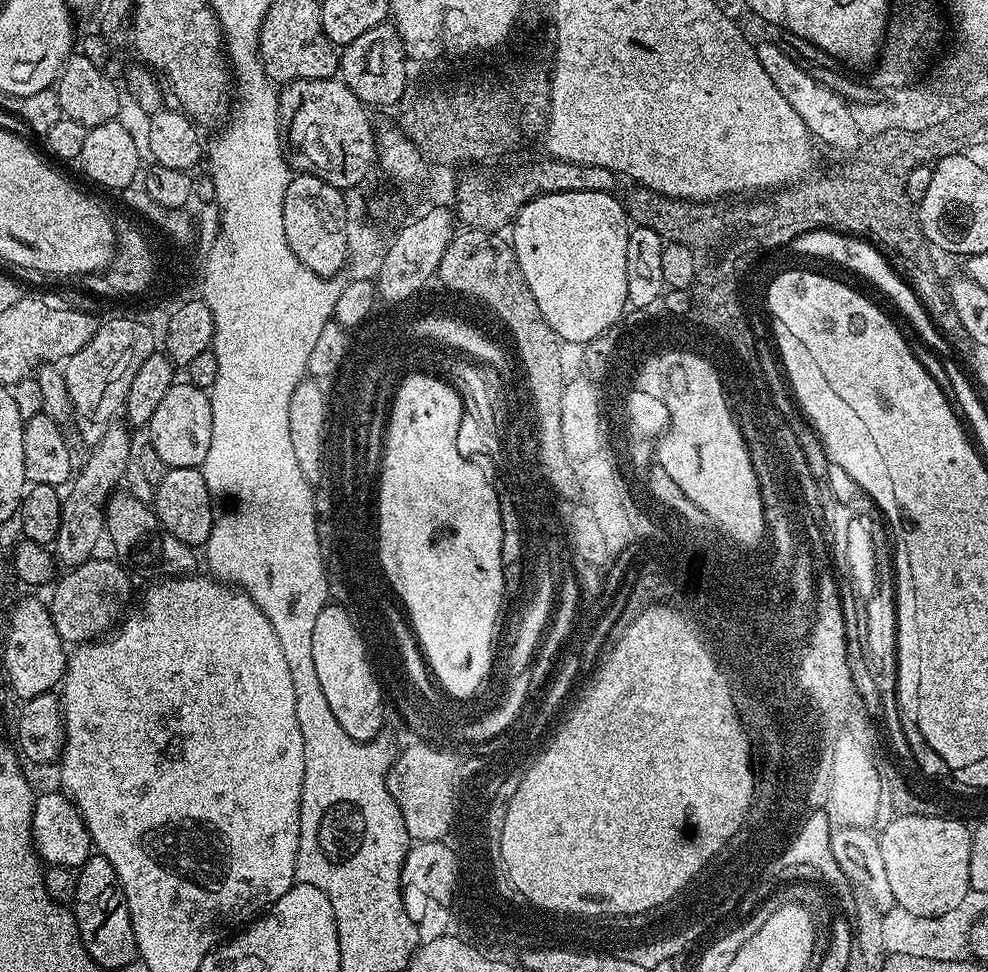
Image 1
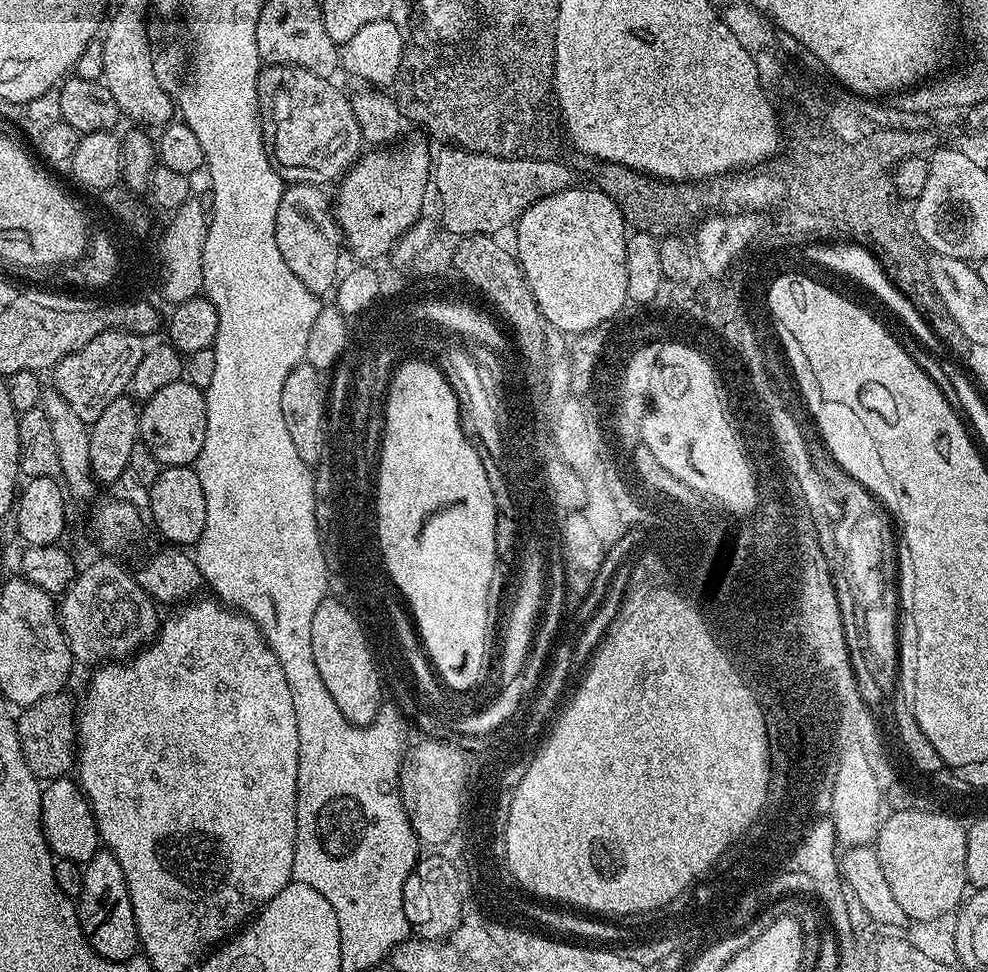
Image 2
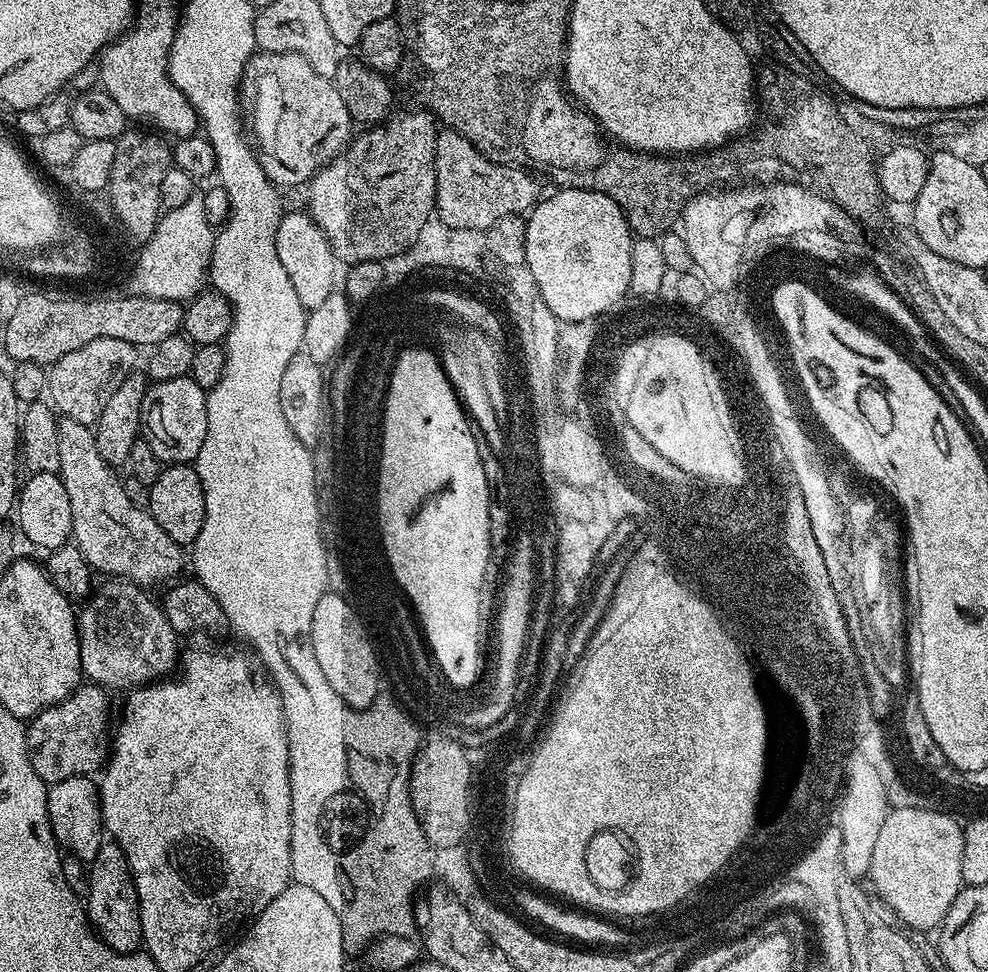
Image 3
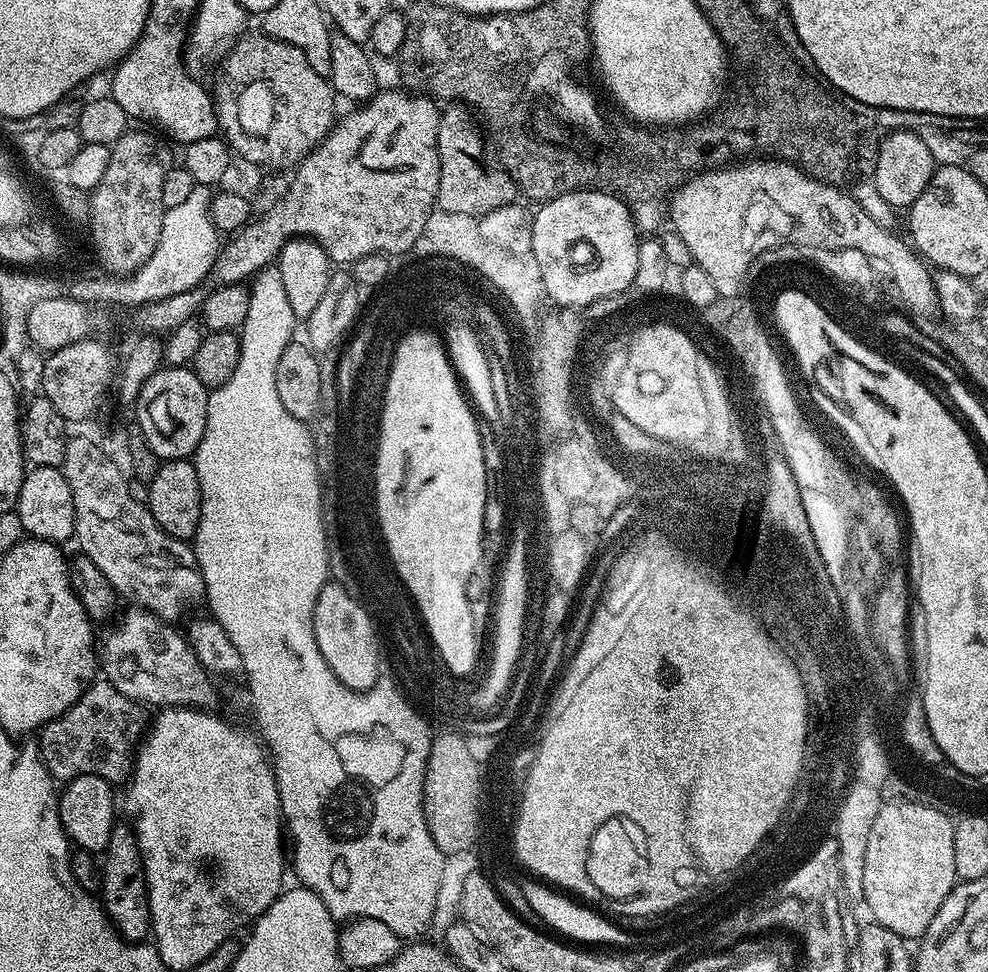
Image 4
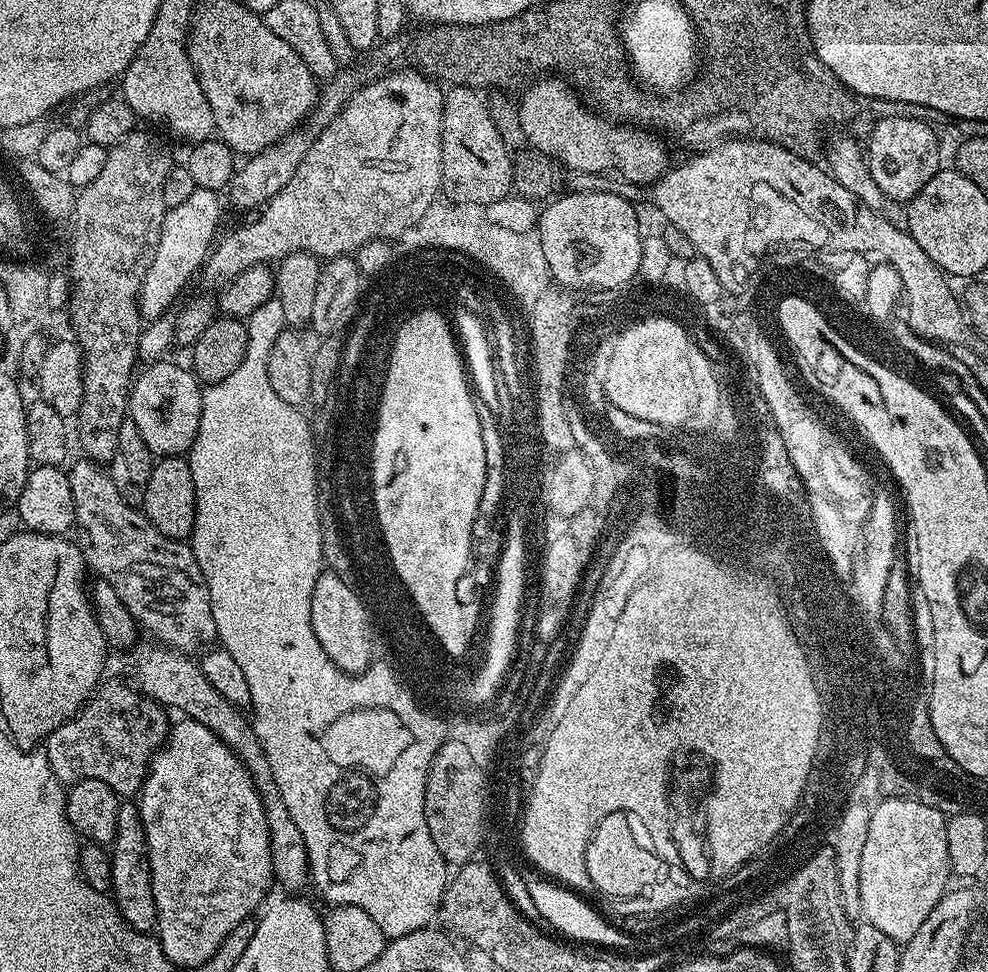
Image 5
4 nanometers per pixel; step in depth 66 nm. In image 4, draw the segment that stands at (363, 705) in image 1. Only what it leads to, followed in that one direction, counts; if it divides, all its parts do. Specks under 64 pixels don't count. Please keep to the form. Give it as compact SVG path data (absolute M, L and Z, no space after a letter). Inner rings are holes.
M343 583L324 585L314 602L312 625L318 650L322 650L322 658L326 658L326 666L330 666L332 673L337 678L344 677L348 684L369 686L376 676L376 644L372 644L372 628L368 628L364 612L360 612L353 593Z

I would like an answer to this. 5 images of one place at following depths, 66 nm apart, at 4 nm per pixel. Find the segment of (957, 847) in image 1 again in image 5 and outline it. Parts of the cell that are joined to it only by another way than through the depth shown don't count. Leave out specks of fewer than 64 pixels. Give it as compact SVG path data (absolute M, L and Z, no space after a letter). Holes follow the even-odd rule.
M884 798L881 799L880 804L874 810L873 816L870 818L870 826L866 830L866 846L862 846L862 862L858 870L858 890L862 898L860 911L863 919L867 923L878 926L878 930L882 930L882 934L886 934L886 938L897 942L906 942L910 938L914 938L914 934L918 934L918 926L922 926L922 922L926 922L930 910L934 910L934 906L938 906L938 902L944 897L944 893L949 887L948 876L950 877L948 855L946 854L947 825L948 822L944 813L932 808L930 805L924 805L921 801L902 801L895 798Z

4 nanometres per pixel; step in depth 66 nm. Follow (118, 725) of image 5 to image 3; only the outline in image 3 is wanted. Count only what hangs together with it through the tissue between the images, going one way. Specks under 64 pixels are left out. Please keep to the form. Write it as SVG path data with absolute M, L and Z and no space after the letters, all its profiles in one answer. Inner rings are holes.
M84 682L62 702L27 721L28 757L45 784L51 786L62 782L62 778L95 773L95 768L99 769L107 761L110 755L108 723L112 720L112 704L107 695L101 685Z

